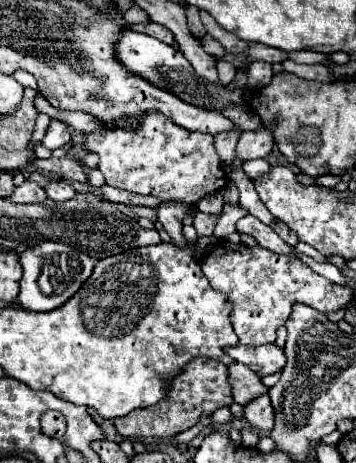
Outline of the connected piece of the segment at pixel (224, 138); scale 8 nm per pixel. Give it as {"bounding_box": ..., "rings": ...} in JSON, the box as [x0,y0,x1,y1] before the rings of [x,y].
{"bounding_box":[215,128,241,168],"rings":[[[237,128],[231,132],[221,132],[215,136],[215,150],[221,158],[223,168],[229,168],[231,162],[235,160],[235,144],[237,144],[239,136],[241,136],[241,132]]]}

